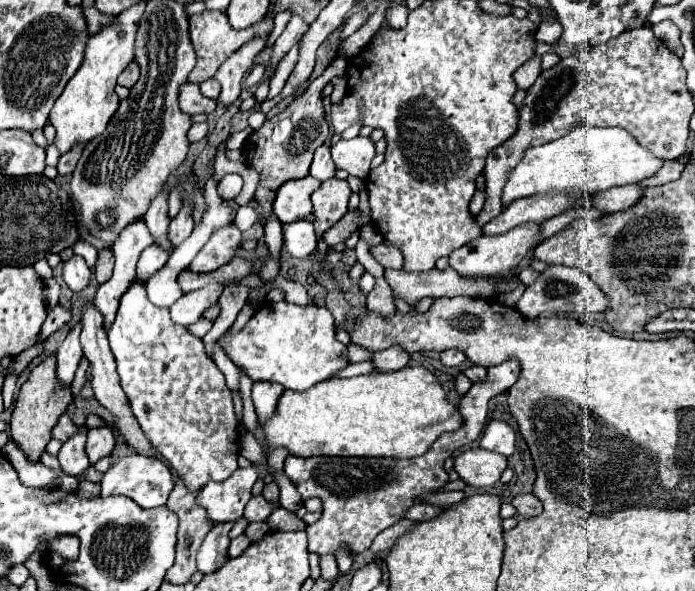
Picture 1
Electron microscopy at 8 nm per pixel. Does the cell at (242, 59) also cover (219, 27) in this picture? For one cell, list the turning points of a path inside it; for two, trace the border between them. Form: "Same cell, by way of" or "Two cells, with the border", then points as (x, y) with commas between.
Two cells, with the border (214, 78), (216, 71), (222, 66), (222, 63), (232, 53), (238, 51), (244, 43), (251, 41), (256, 35), (269, 35)

